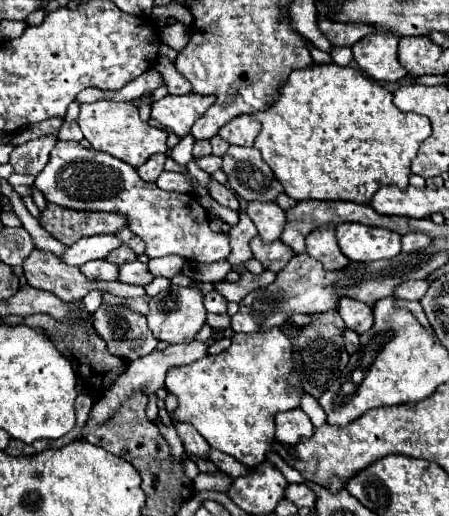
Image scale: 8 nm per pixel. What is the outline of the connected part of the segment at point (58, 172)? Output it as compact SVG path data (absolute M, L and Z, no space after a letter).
M58 142L34 186L48 202L70 210L124 214L128 228L146 242L148 258L178 254L190 264L214 264L230 256L228 236L210 230L208 212L194 194L160 190L156 184L144 182L130 164L106 152L84 148L80 142Z

